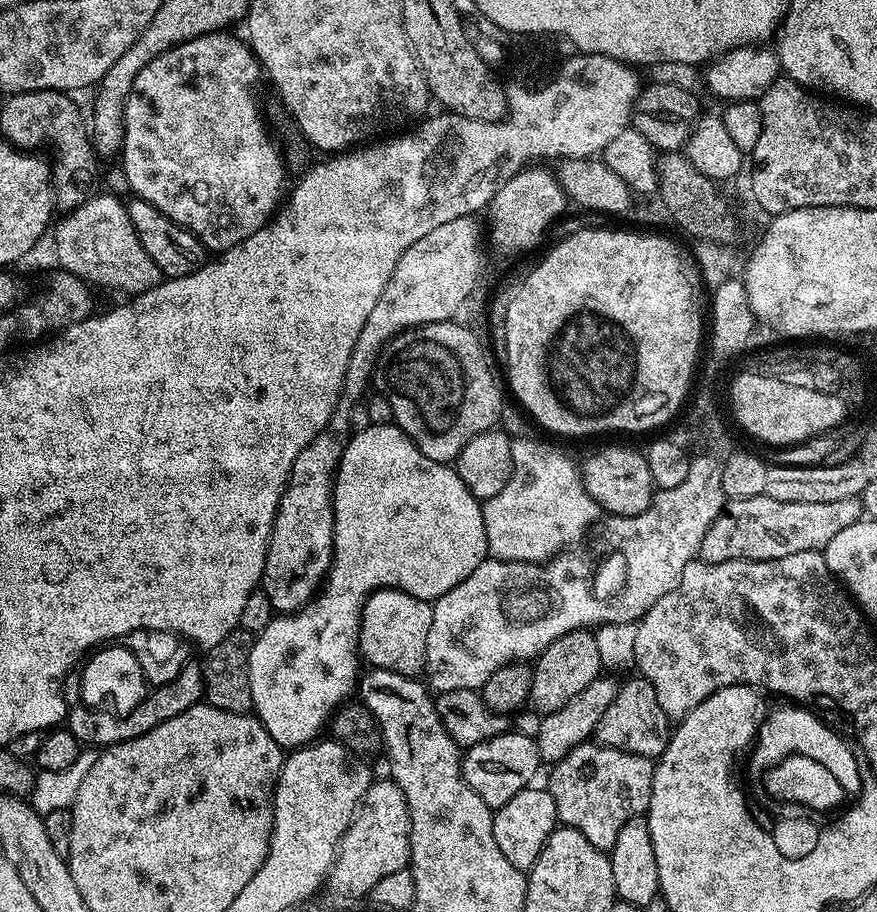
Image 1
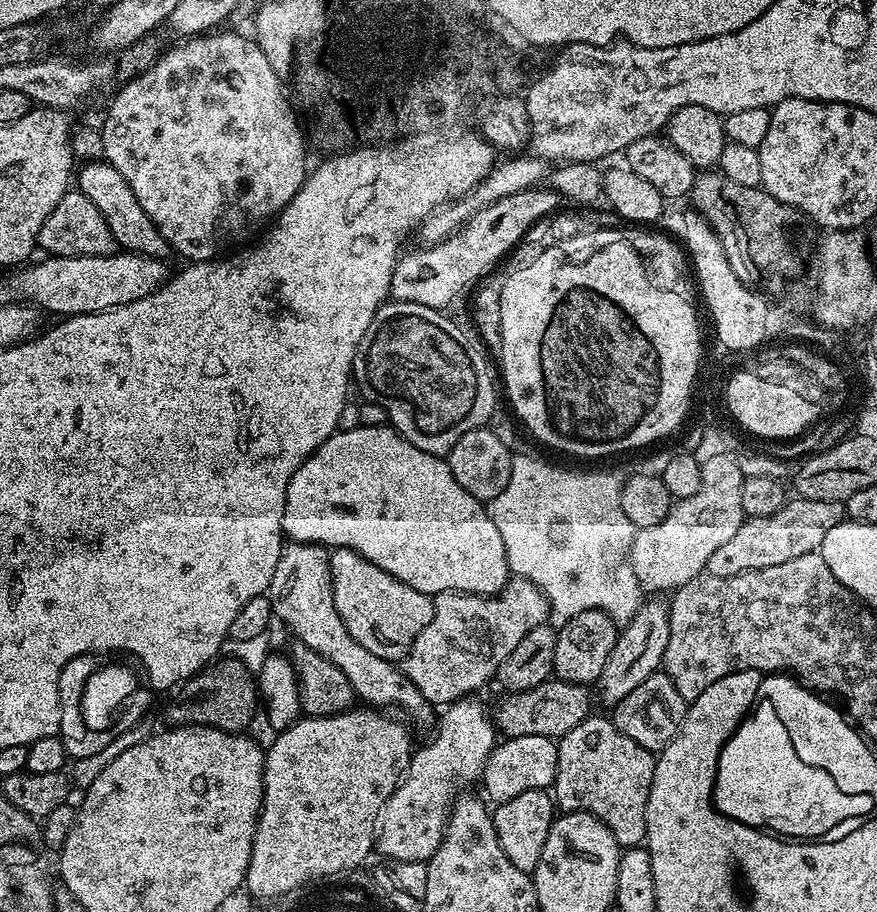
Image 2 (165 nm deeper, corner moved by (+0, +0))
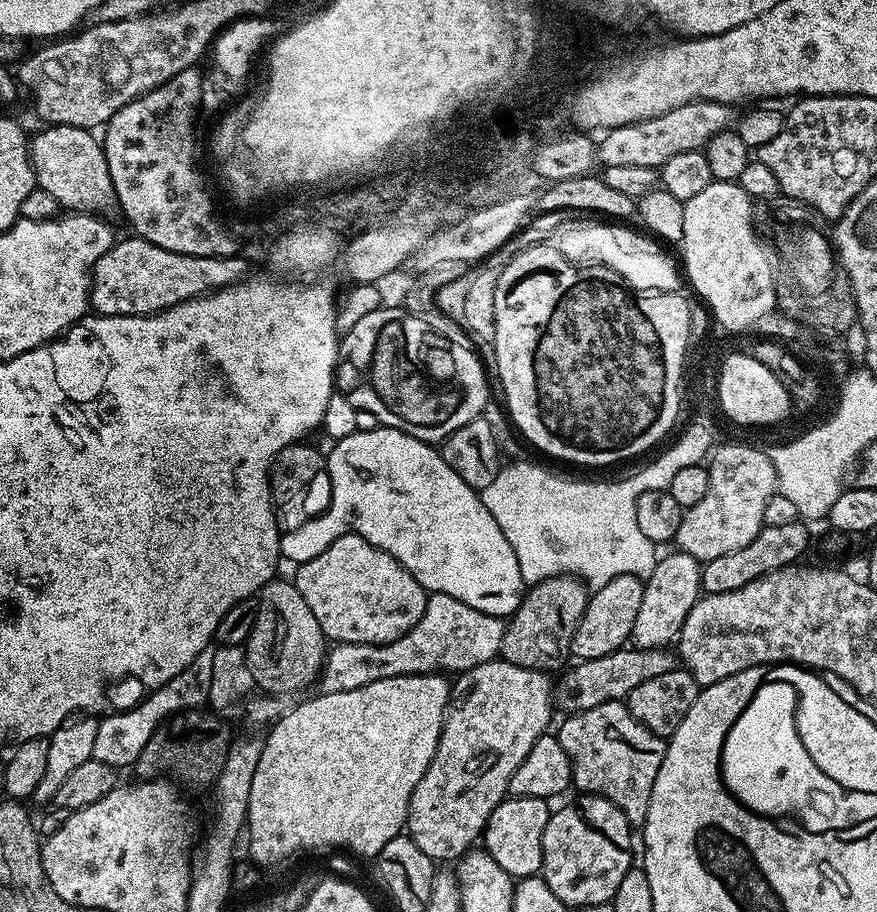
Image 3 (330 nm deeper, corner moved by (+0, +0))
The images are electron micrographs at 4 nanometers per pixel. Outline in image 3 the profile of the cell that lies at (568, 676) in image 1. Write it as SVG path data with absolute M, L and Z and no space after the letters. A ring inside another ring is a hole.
M622 574L614 578L614 582L606 582L606 586L595 589L588 597L578 630L574 630L571 655L576 656L577 661L606 658L606 654L614 654L625 647L634 630L634 618L638 618L638 609L642 607L643 593L644 580L630 574Z

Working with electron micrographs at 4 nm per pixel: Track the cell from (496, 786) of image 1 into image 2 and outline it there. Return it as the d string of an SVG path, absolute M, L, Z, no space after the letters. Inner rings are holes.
M510 736L501 739L484 763L483 795L493 805L498 805L510 802L510 798L518 798L518 794L526 794L526 790L551 789L556 782L558 766L556 746L557 741L547 736Z

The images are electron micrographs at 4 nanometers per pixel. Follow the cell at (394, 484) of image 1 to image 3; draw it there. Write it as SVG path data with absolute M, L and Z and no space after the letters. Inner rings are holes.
M381 426L365 432L356 431L346 438L335 441L331 447L332 453L329 451L326 456L328 473L332 483L330 502L320 516L306 522L298 530L290 530L281 535L280 554L285 561L289 560L292 566L310 562L310 558L318 558L318 554L322 554L322 550L326 550L326 546L330 546L330 542L353 532L355 536L366 538L366 542L370 542L378 550L386 550L386 554L390 554L402 567L410 570L410 574L414 574L416 581L429 593L450 594L450 598L458 598L458 602L466 602L466 606L474 606L474 610L482 610L482 614L510 618L516 613L518 606L524 600L526 585L522 578L522 570L518 570L518 558L514 558L514 546L510 546L510 542L506 542L506 534L502 534L498 522L494 522L494 514L490 514L490 510L486 510L481 493L466 482L462 482L462 478L458 478L458 474L454 474L454 470L450 470L450 466L444 461L443 455L433 445L427 444L425 440L414 438L402 430Z

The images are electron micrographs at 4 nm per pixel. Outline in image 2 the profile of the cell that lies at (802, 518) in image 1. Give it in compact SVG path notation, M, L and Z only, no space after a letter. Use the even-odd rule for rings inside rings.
M799 498L789 499L782 506L782 510L774 514L766 514L764 518L745 518L742 526L725 542L710 554L710 562L706 562L704 572L714 578L734 578L734 574L742 574L750 570L766 570L766 566L778 566L781 562L790 562L793 558L802 558L802 554L819 552L822 546L822 538L826 538L829 530L834 530L841 520L845 519L843 503L839 500L830 502L814 502L813 500L802 500Z

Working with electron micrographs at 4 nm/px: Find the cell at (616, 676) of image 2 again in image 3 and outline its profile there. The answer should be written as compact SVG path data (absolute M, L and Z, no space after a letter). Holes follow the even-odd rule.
M672 550L669 556L661 555L654 570L644 580L642 607L638 609L638 618L634 618L634 630L631 643L638 648L668 648L679 637L682 622L686 614L696 605L702 595L700 587L701 561L690 554Z

